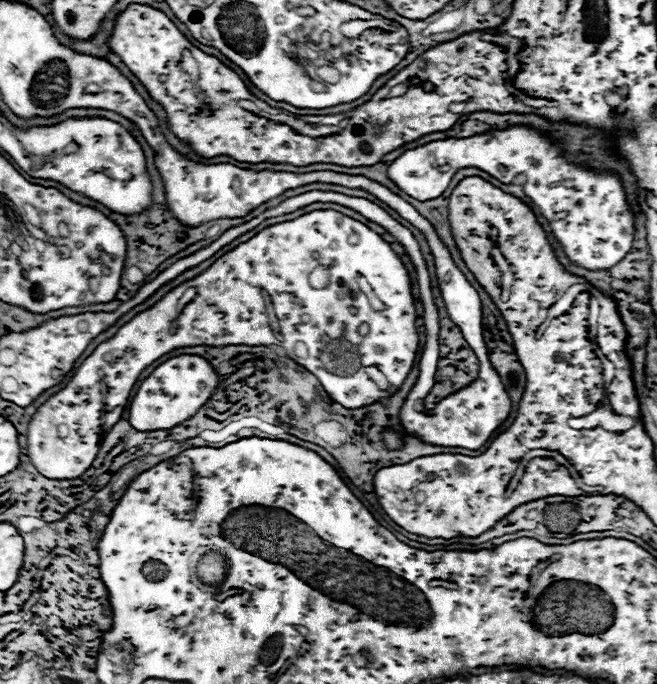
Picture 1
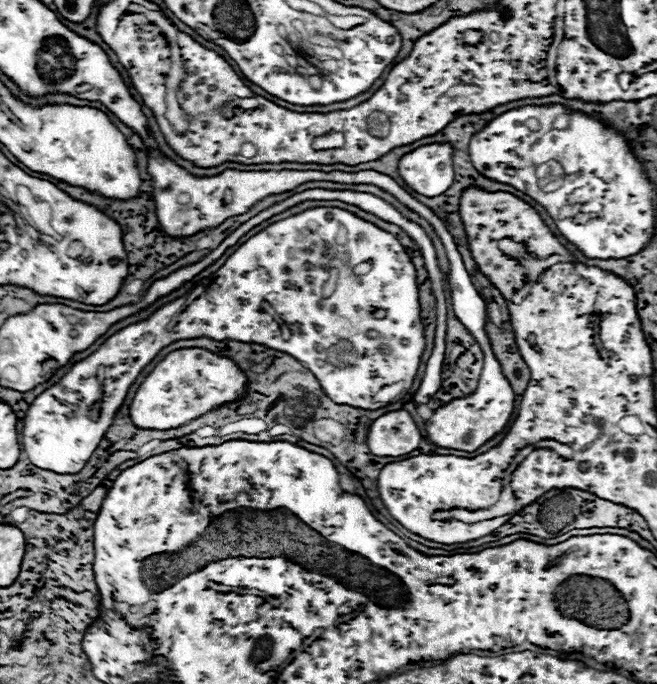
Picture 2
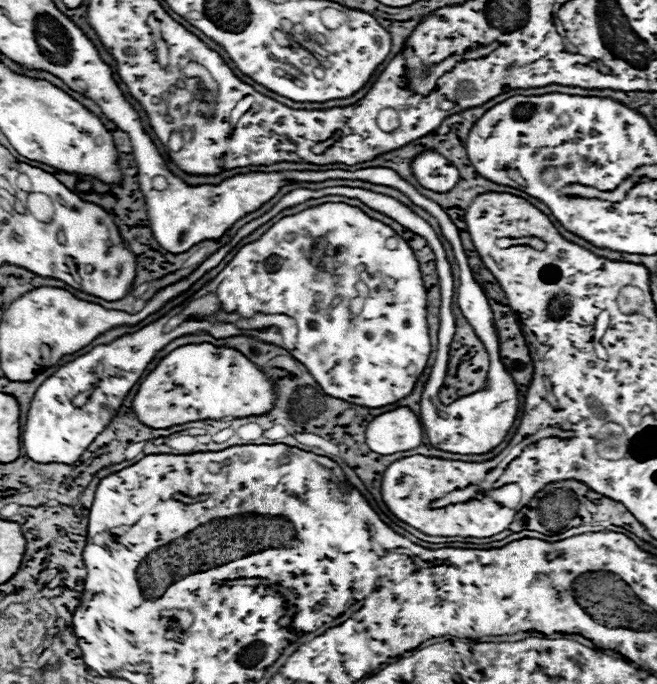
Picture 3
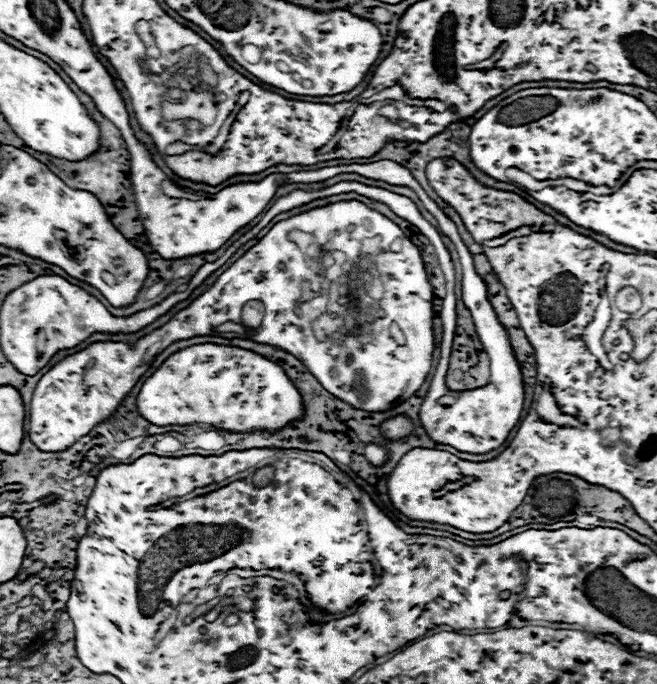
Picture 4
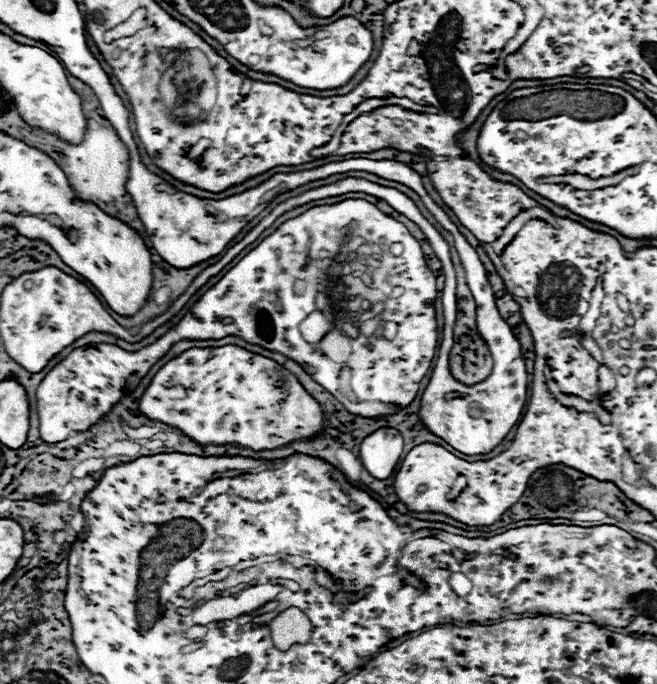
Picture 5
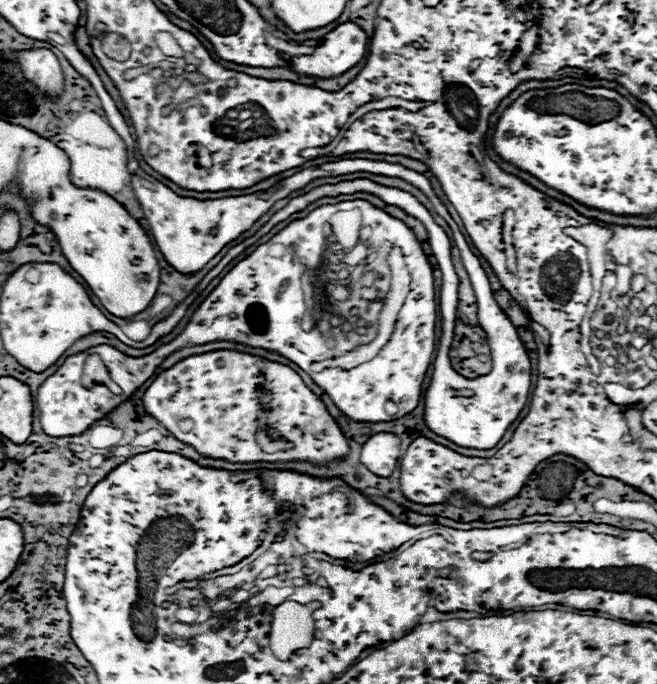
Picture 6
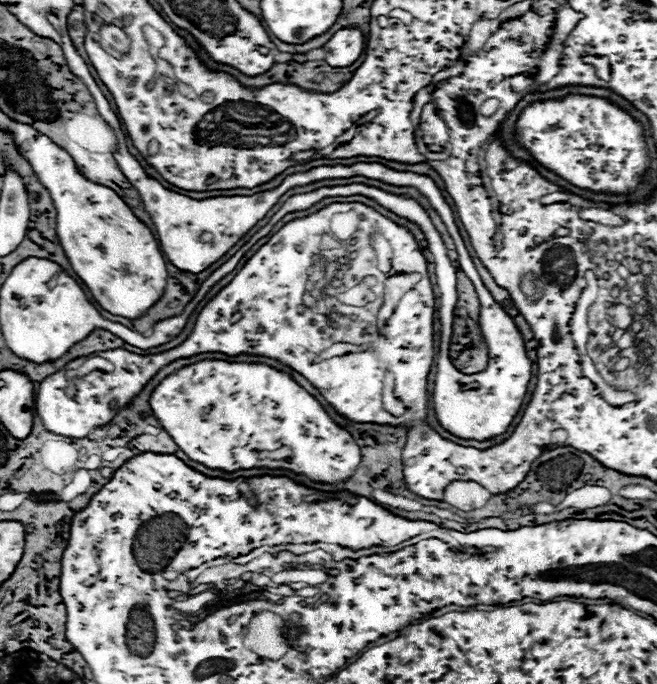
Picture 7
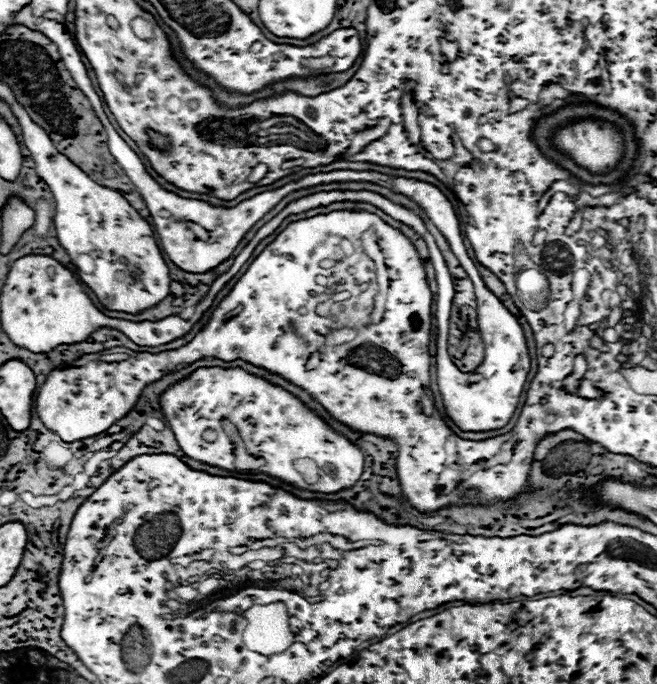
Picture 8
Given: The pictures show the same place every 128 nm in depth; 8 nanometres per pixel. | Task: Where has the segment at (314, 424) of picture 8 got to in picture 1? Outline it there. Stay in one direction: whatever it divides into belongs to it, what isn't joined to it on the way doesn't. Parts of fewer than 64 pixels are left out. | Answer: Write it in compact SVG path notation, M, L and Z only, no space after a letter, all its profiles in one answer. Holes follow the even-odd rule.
M182 354L160 364L138 388L130 404L130 424L136 430L168 430L194 416L218 386L214 368L200 356Z

